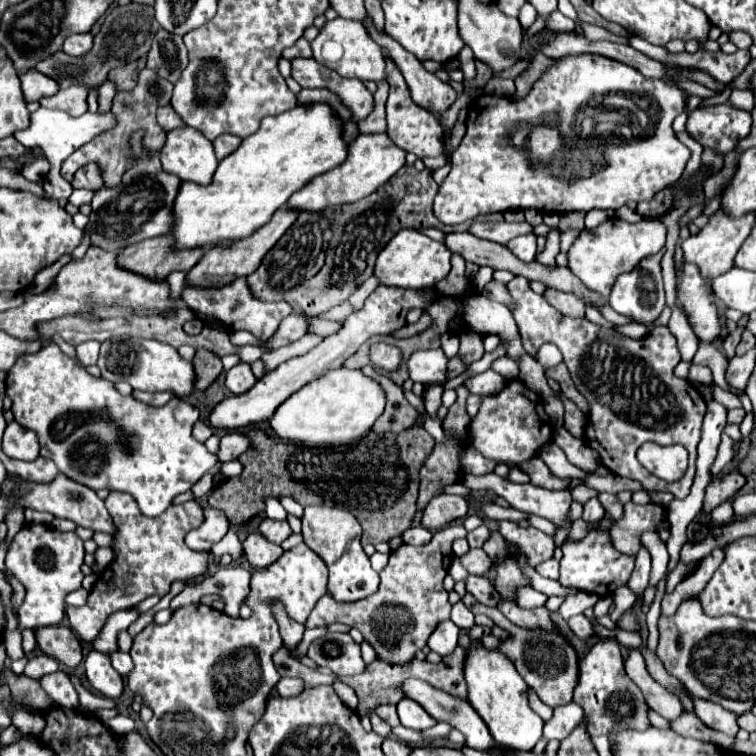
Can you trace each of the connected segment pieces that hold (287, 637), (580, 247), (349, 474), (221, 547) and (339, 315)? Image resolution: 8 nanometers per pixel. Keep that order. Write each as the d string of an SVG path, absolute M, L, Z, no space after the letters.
M278 603L274 605L272 611L274 611L276 619L278 619L278 625L280 625L280 637L282 637L282 641L284 641L284 647L288 647L288 649L296 649L298 643L302 641L304 625L292 621L292 619L284 613L282 605L278 605Z
M608 217L594 229L582 229L574 245L568 251L570 271L592 291L608 297L616 277L624 271L632 271L638 261L646 255L660 251L666 243L666 227L660 219L642 219L638 223L628 223L624 219Z
M418 421L410 431L402 433L368 433L362 439L348 445L304 445L304 443L284 443L270 439L264 431L248 431L254 449L238 457L244 465L244 471L238 477L230 477L222 487L214 489L208 497L210 507L220 509L228 515L228 521L238 525L260 513L264 509L264 497L294 497L302 507L308 505L336 505L352 511L360 521L364 535L362 545L378 545L380 541L398 537L404 529L410 527L416 515L416 497L418 497L418 471L422 461L434 447L434 439L424 431L422 421Z
M231 527L225 537L213 545L211 552L216 557L222 557L224 554L229 554L234 561L238 561L238 559L242 557L243 547L236 530Z
M346 301L346 303L340 303L338 307L326 311L326 315L318 315L318 317L320 317L320 319L328 319L328 321L344 321L352 311L354 311L352 305Z

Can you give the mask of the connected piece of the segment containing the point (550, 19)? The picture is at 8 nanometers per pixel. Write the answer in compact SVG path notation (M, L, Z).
M558 9L546 17L546 25L548 25L548 29L554 29L554 31L574 31L574 27L576 27L574 21L568 19L566 15L562 15Z

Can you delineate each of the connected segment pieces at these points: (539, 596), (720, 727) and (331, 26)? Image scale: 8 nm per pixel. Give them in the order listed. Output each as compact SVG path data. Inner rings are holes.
M532 587L518 589L518 605L526 607L526 609L542 607L542 605L546 605L546 601L548 601L548 595L544 595L544 593L540 593L540 591L532 589Z
M694 697L694 711L708 727L712 727L716 731L722 731L730 737L734 737L740 729L738 727L738 713L726 711L724 707L718 707L716 703Z
M334 19L334 21L328 21L326 27L320 31L320 35L312 41L312 51L314 51L314 59L330 69L334 69L338 75L342 77L354 77L360 79L360 81L374 81L374 83L380 83L386 79L386 65L384 65L384 57L382 57L382 49L366 35L366 27L358 21L348 21L348 19ZM324 39L332 39L336 43L342 45L344 49L344 55L338 59L338 61L326 61L322 57L322 45L324 45Z

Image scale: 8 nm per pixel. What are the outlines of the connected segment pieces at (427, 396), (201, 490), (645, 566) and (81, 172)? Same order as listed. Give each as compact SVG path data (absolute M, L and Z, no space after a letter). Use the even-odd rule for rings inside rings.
M426 385L426 387L424 387L422 399L424 399L424 405L426 405L428 415L436 417L438 407L442 405L442 403L440 403L440 397L442 397L442 385Z
M202 475L196 483L194 483L194 487L192 487L192 493L194 493L194 497L196 499L200 499L200 497L204 497L208 491L212 489L212 475Z
M642 545L640 551L636 553L636 569L634 569L634 573L632 573L630 581L628 581L628 587L638 595L638 599L642 597L644 589L648 587L648 581L650 581L650 563L652 563L650 553Z
M88 163L86 167L80 167L76 173L74 173L74 181L72 181L72 187L84 187L84 189L100 189L104 187L102 183L102 173L98 171L98 167L94 167L94 163Z

